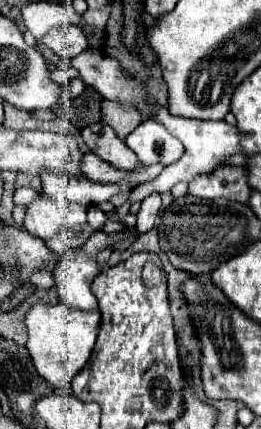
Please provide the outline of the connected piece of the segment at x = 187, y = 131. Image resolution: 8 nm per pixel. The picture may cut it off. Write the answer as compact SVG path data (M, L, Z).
M164 105L164 109L158 109L158 113L152 117L156 121L160 121L162 125L166 125L166 129L170 129L170 133L174 133L182 145L184 145L184 155L174 163L168 165L158 179L146 183L144 187L140 187L138 191L130 193L129 200L122 206L117 208L117 214L120 218L124 218L129 213L129 208L134 201L142 201L144 197L152 195L152 193L164 193L170 191L178 181L190 183L194 177L202 175L202 173L212 173L218 165L222 165L222 159L240 153L240 139L242 135L238 133L238 129L234 125L228 125L226 121L194 121L194 119L184 119L184 117L174 117L168 113L168 107Z

